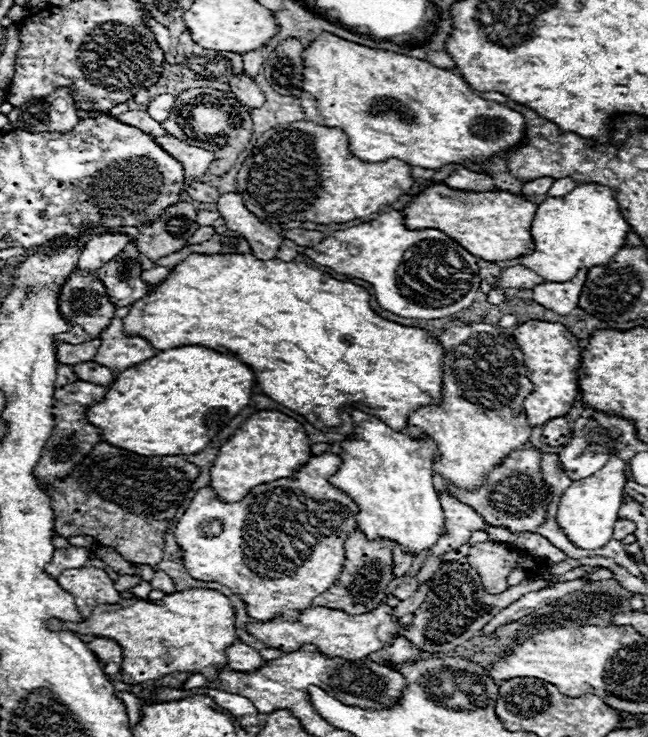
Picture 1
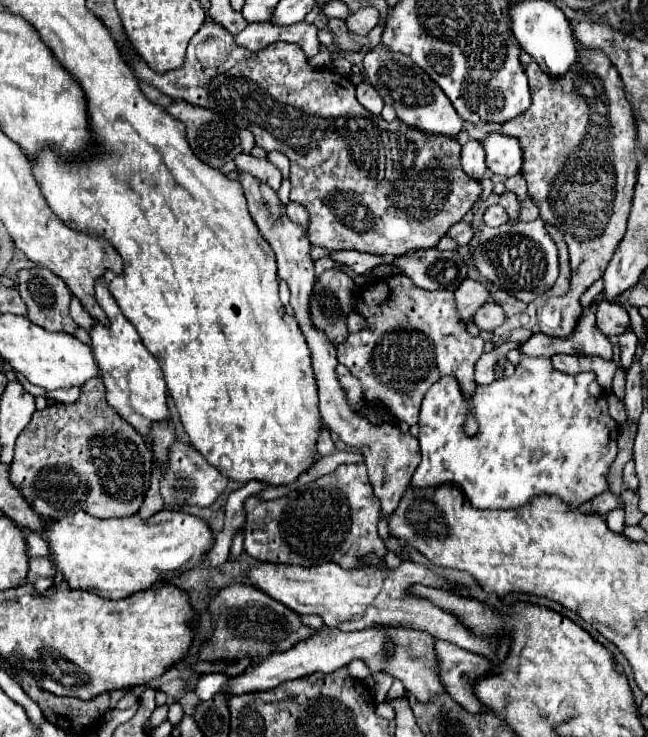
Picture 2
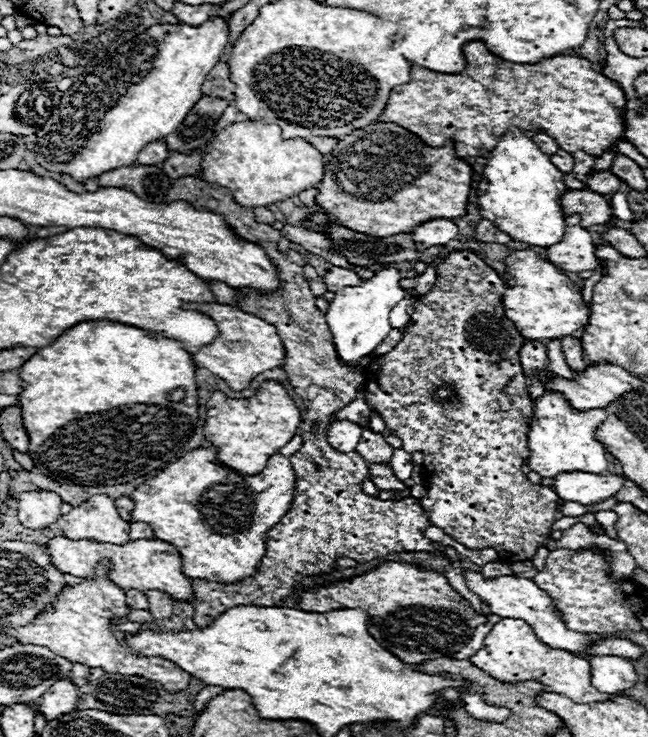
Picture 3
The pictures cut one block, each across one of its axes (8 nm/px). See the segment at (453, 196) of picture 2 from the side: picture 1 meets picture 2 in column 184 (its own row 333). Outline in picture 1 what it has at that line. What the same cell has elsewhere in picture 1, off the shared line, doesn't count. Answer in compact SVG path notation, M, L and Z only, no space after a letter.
M74 274L70 280L66 280L66 284L60 288L60 292L62 294L58 298L58 310L60 310L60 316L68 322L70 330L62 332L62 334L56 334L58 344L60 342L82 344L82 342L94 340L110 326L110 322L114 318L114 312L116 312L116 306L110 302L106 288L102 286L102 282L96 276Z

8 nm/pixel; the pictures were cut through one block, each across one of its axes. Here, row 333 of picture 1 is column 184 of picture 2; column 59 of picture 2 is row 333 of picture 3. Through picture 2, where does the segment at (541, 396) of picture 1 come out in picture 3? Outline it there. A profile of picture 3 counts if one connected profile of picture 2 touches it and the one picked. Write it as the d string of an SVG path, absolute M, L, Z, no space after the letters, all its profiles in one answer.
M514 250L504 260L506 290L502 294L502 304L506 316L514 322L516 330L526 340L548 342L552 338L562 338L574 334L580 326L588 324L588 306L582 300L580 288L564 276L554 264L540 258L532 250Z

